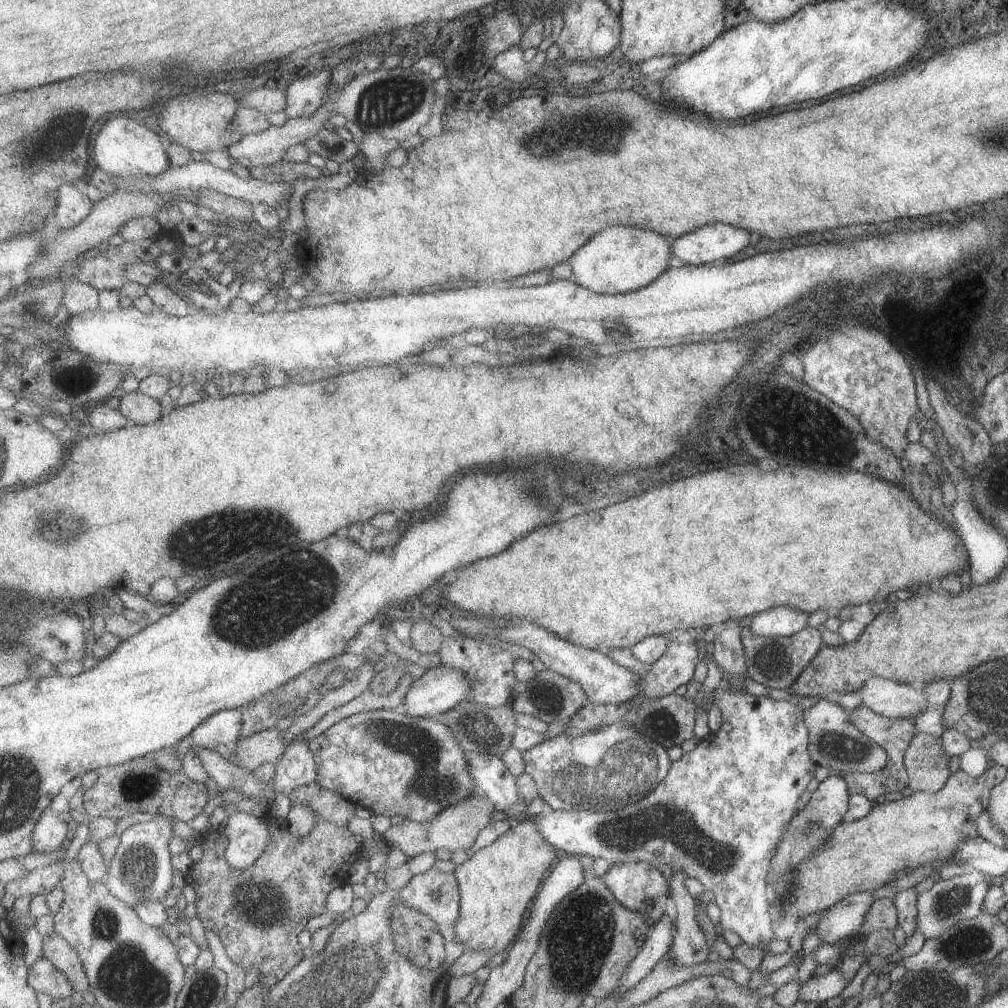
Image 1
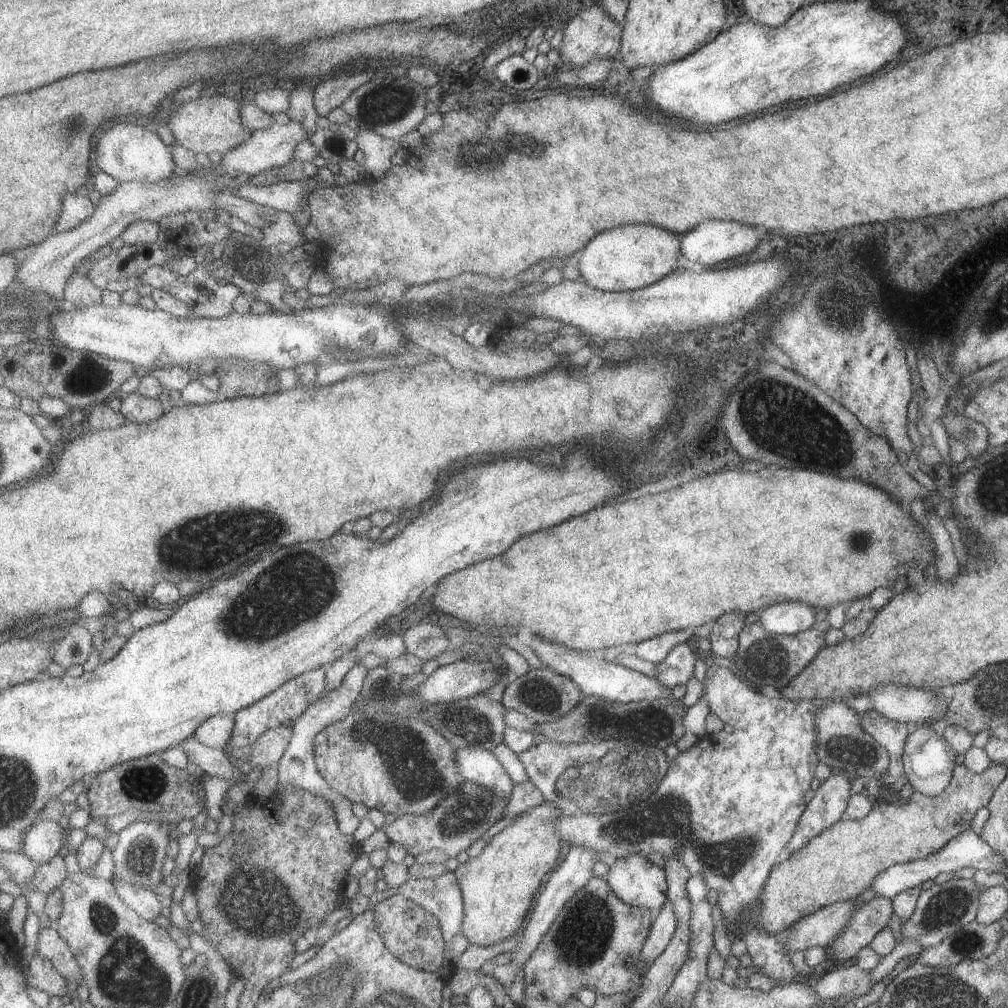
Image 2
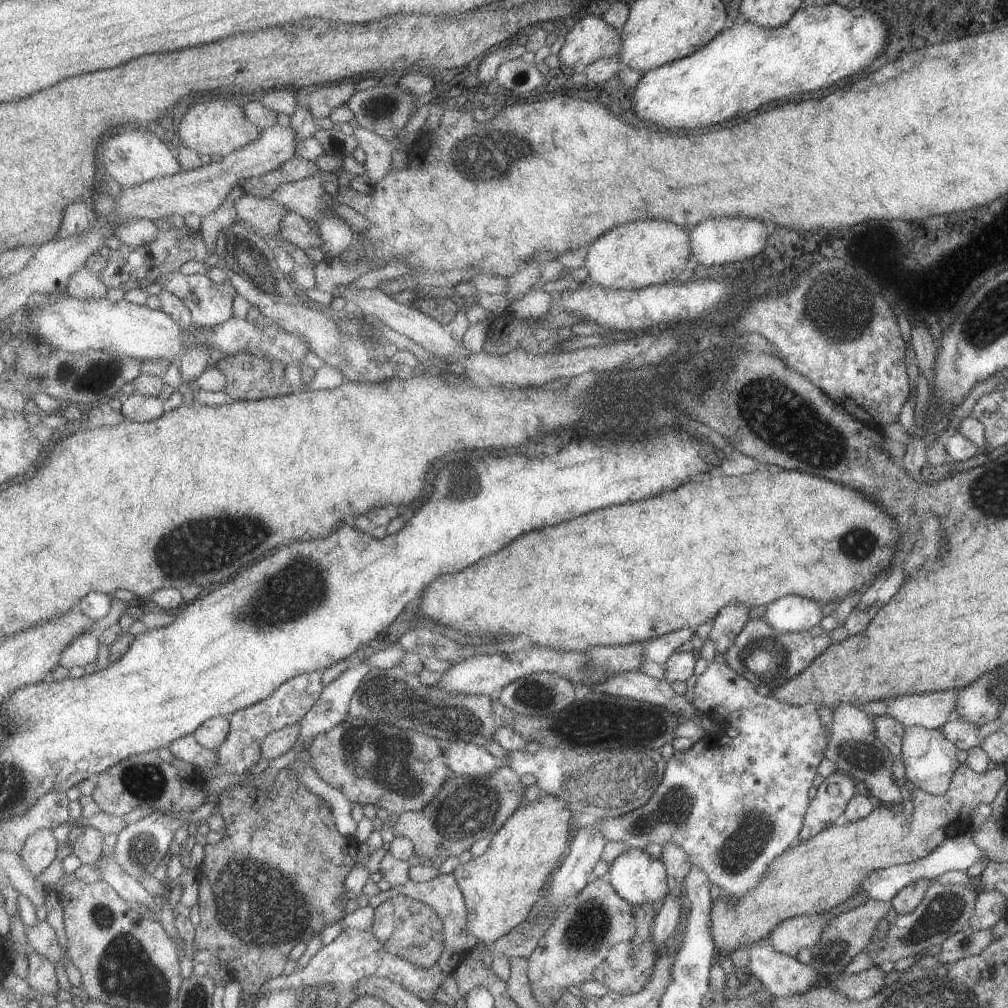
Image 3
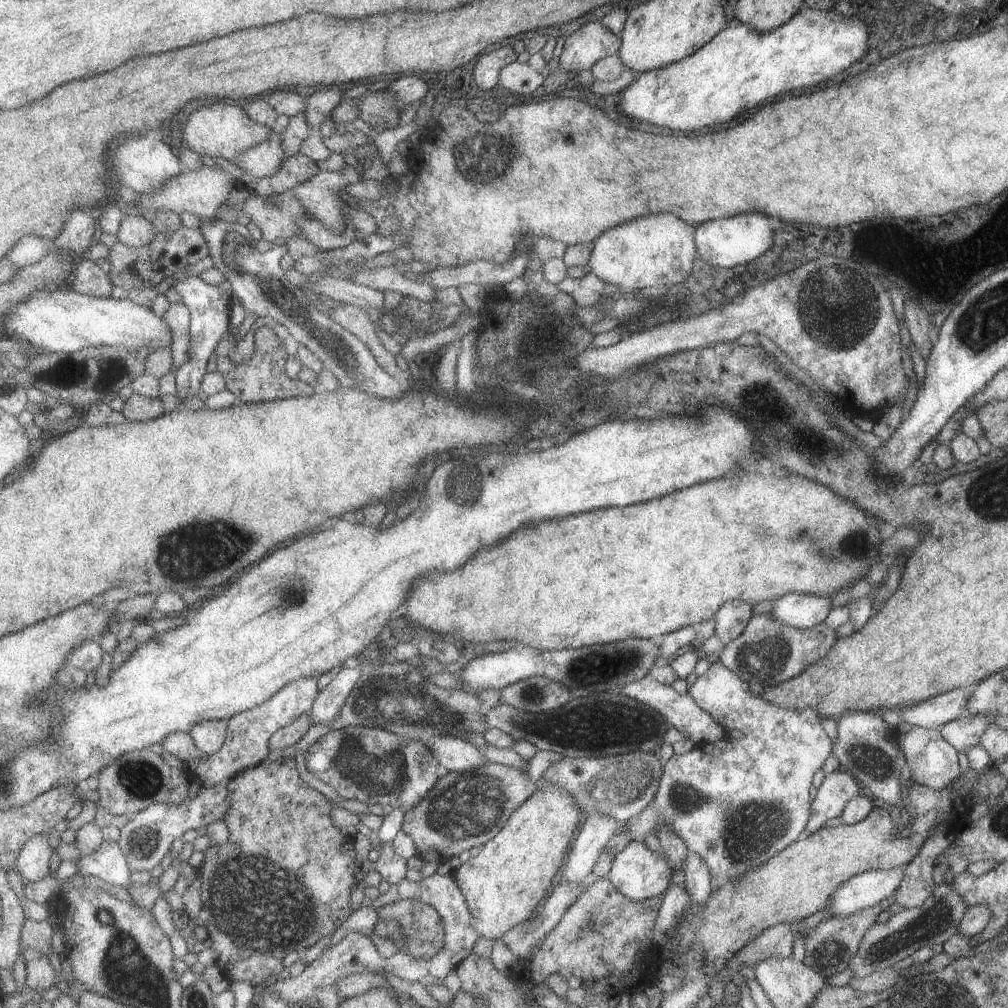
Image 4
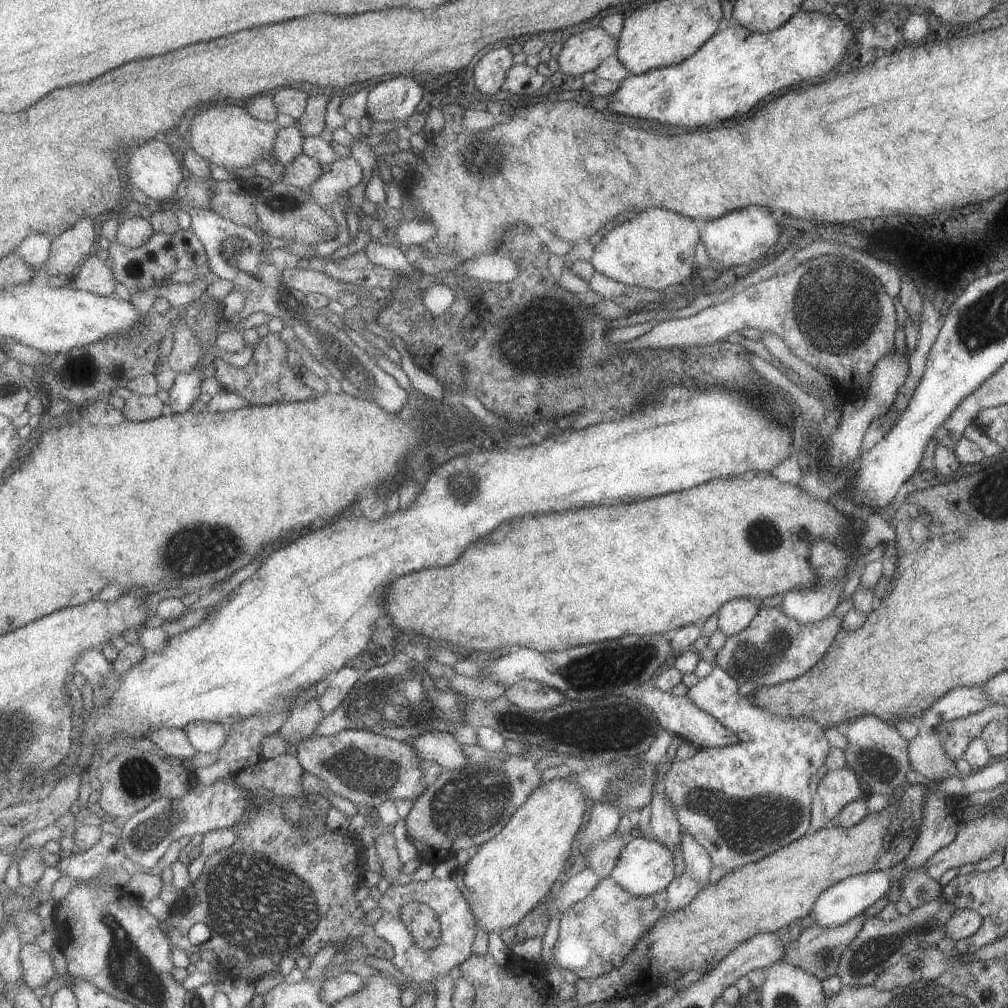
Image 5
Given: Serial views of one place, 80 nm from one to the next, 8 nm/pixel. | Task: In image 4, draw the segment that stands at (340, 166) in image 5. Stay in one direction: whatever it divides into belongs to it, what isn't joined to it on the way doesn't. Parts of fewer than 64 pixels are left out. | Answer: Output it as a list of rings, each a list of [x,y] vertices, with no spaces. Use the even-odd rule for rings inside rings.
[[[349,164],[336,171],[321,171],[311,180],[292,188],[294,195],[306,206],[309,216],[319,219],[335,232],[349,230],[343,224],[343,214],[339,210],[341,192],[357,182],[364,182],[363,172]]]

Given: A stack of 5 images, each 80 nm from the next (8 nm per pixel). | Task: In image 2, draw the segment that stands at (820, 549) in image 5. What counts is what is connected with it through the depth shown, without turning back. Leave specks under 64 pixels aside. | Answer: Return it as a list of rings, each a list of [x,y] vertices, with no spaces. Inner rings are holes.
[[[791,599],[766,606],[757,622],[771,634],[794,635],[816,624],[817,611],[817,607]]]

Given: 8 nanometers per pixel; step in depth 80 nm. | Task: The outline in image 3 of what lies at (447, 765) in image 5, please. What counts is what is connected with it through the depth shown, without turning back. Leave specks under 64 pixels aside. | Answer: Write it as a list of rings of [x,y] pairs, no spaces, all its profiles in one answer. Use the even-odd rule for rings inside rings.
[[[444,741],[443,748],[445,748],[446,763],[458,775],[480,777],[494,773],[501,767],[498,758],[483,745],[477,745],[475,742]]]

